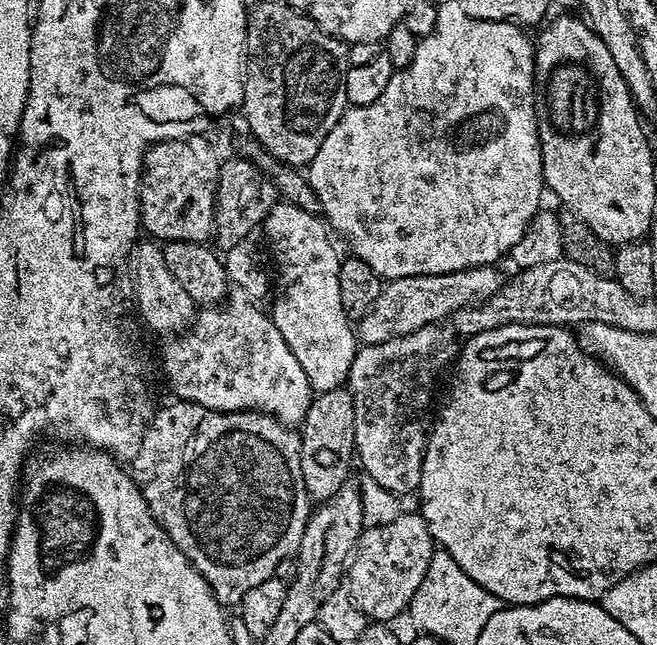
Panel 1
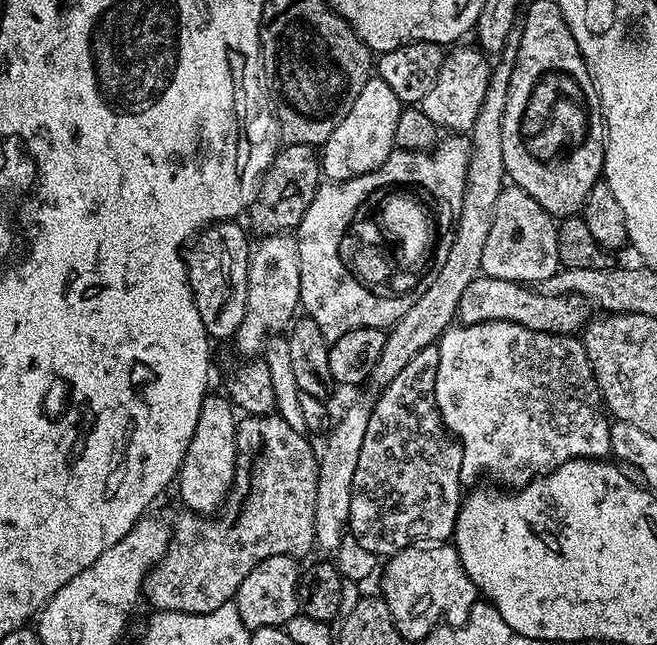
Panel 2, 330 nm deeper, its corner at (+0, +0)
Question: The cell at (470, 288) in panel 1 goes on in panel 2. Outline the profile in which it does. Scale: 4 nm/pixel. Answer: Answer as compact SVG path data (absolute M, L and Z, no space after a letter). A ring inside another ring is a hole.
M481 274L472 279L470 286L466 286L466 290L462 290L458 320L461 324L505 320L539 332L572 334L589 319L584 304L585 301L576 294L545 294L543 291L533 290L523 284L516 284L513 280L490 278Z

